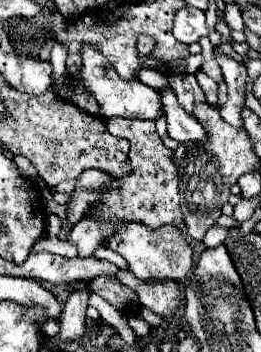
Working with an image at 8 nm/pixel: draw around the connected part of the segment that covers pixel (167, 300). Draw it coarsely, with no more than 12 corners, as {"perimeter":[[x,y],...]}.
{"perimeter":[[128,269],[116,279],[140,297],[142,307],[170,317],[180,305],[176,281],[144,283]]}

